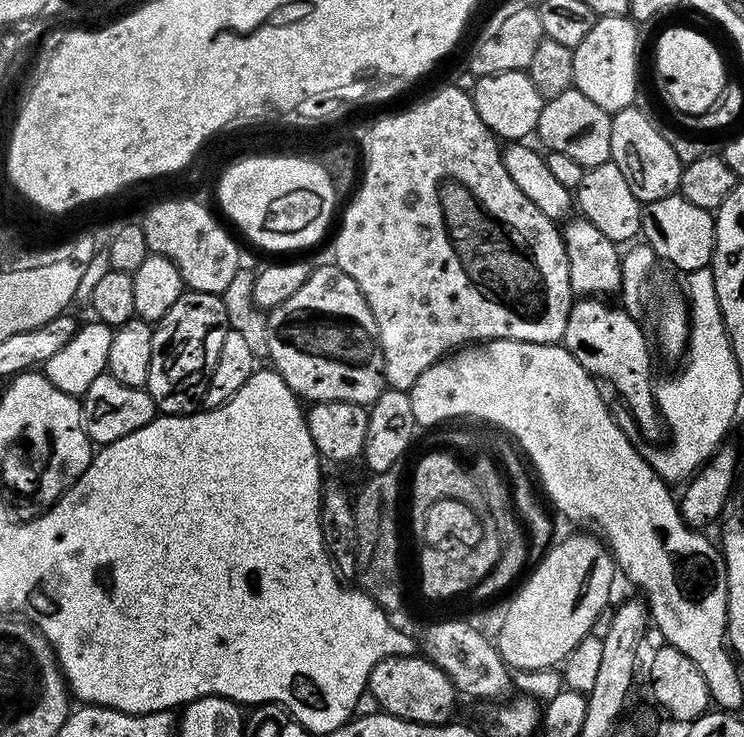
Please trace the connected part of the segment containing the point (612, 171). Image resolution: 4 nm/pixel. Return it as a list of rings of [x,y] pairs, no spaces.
[[[548,152],[544,161],[546,166],[550,166],[553,177],[561,186],[574,190],[574,204],[579,215],[594,226],[598,226],[598,230],[602,230],[606,238],[617,242],[623,242],[623,240],[632,242],[641,235],[641,202],[638,198],[634,198],[630,185],[626,183],[626,177],[622,175],[622,170],[618,170],[616,164],[609,162],[586,171],[578,162],[574,162],[574,158],[557,152]]]

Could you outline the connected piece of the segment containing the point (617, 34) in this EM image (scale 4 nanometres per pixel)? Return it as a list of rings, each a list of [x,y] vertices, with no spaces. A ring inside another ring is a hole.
[[[627,15],[599,17],[590,34],[572,49],[574,87],[609,114],[633,107],[635,101],[632,99],[640,80],[640,40],[636,37],[635,27],[637,25]]]

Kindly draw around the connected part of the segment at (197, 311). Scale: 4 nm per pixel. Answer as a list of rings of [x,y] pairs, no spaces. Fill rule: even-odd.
[[[185,290],[180,293],[178,302],[174,302],[174,306],[166,310],[164,317],[155,321],[152,329],[154,347],[150,353],[150,378],[146,390],[150,398],[154,398],[157,413],[165,416],[187,416],[197,411],[198,405],[203,401],[210,374],[214,374],[214,362],[218,362],[222,342],[226,339],[230,327],[224,299],[223,295],[214,292]]]

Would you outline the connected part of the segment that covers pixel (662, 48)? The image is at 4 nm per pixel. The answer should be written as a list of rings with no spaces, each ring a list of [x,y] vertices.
[[[668,28],[657,38],[656,72],[669,102],[685,117],[709,112],[726,91],[728,72],[724,69],[723,54],[692,28]]]

